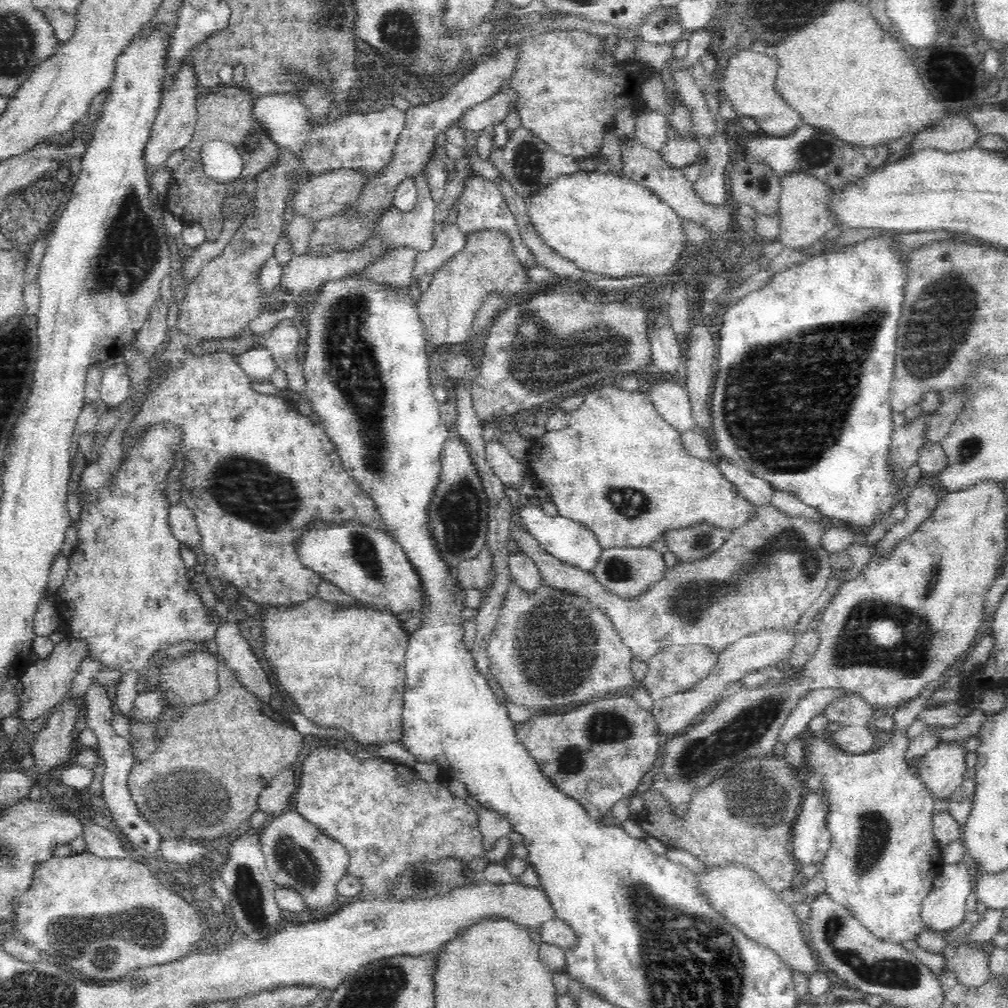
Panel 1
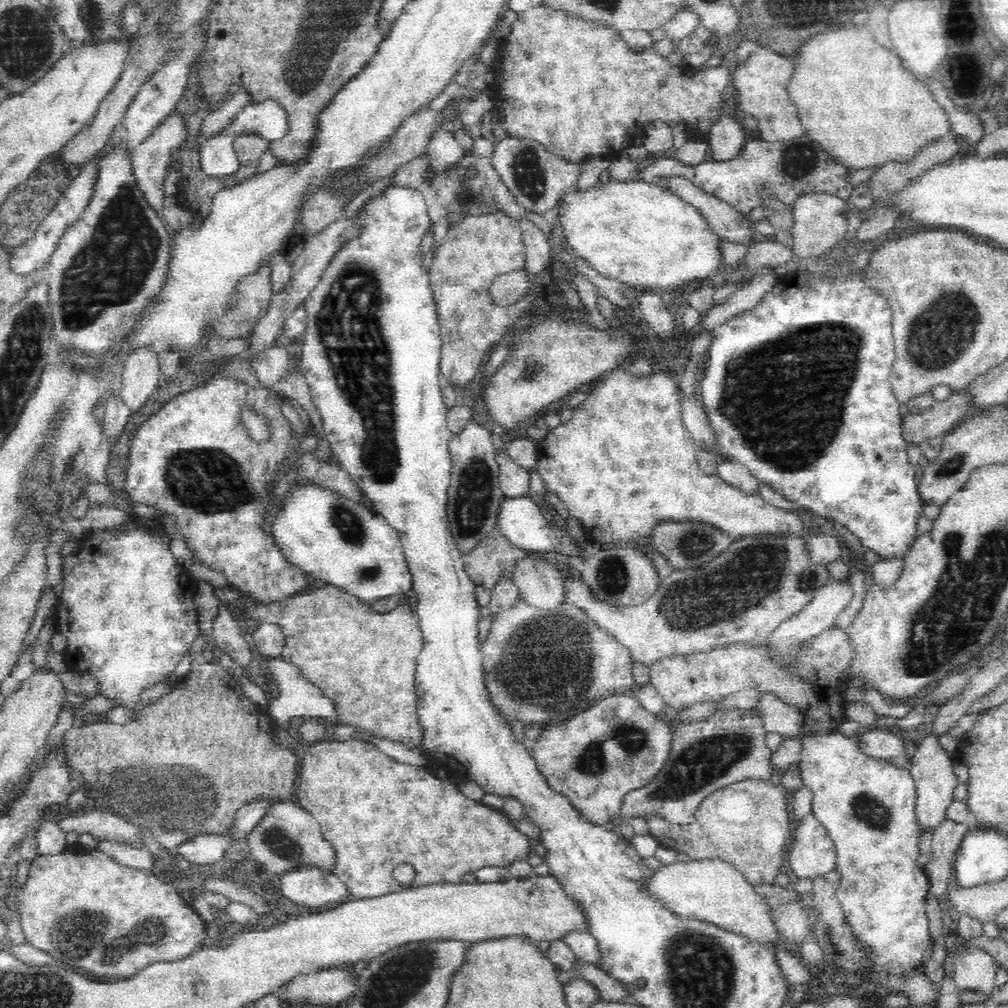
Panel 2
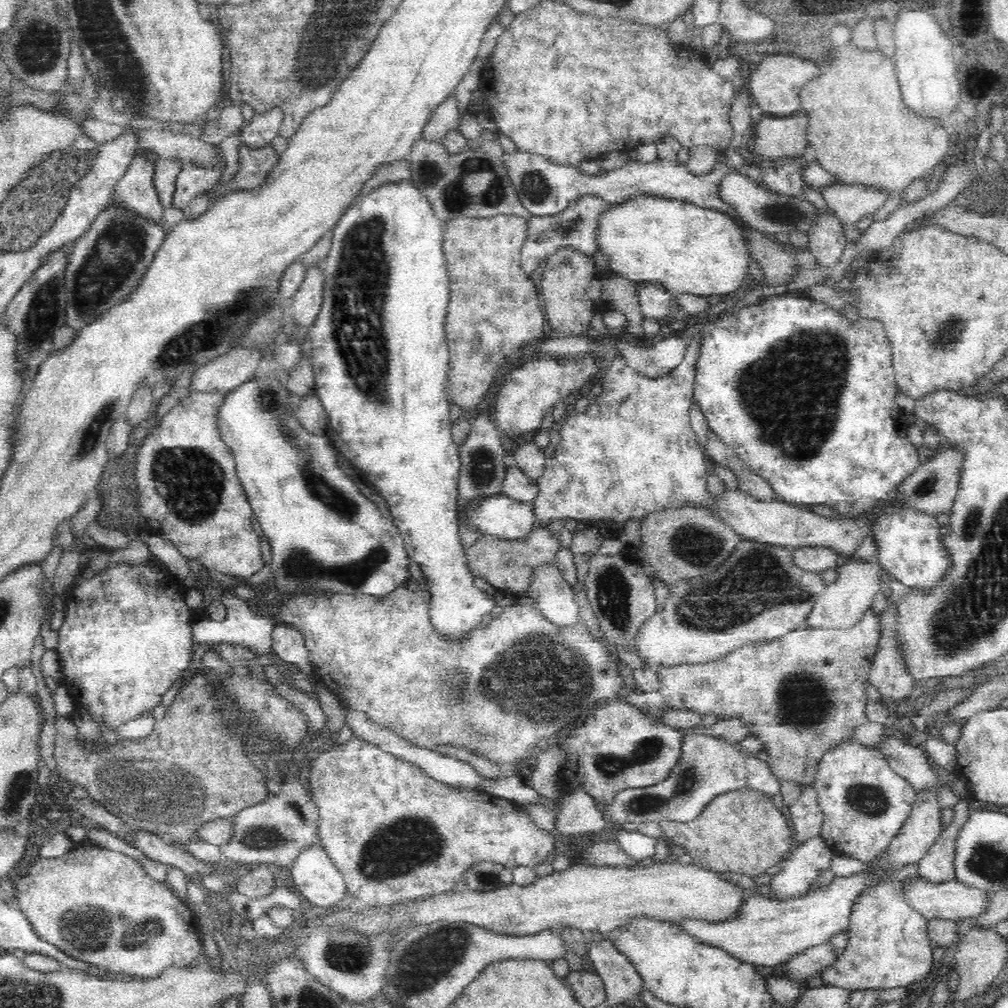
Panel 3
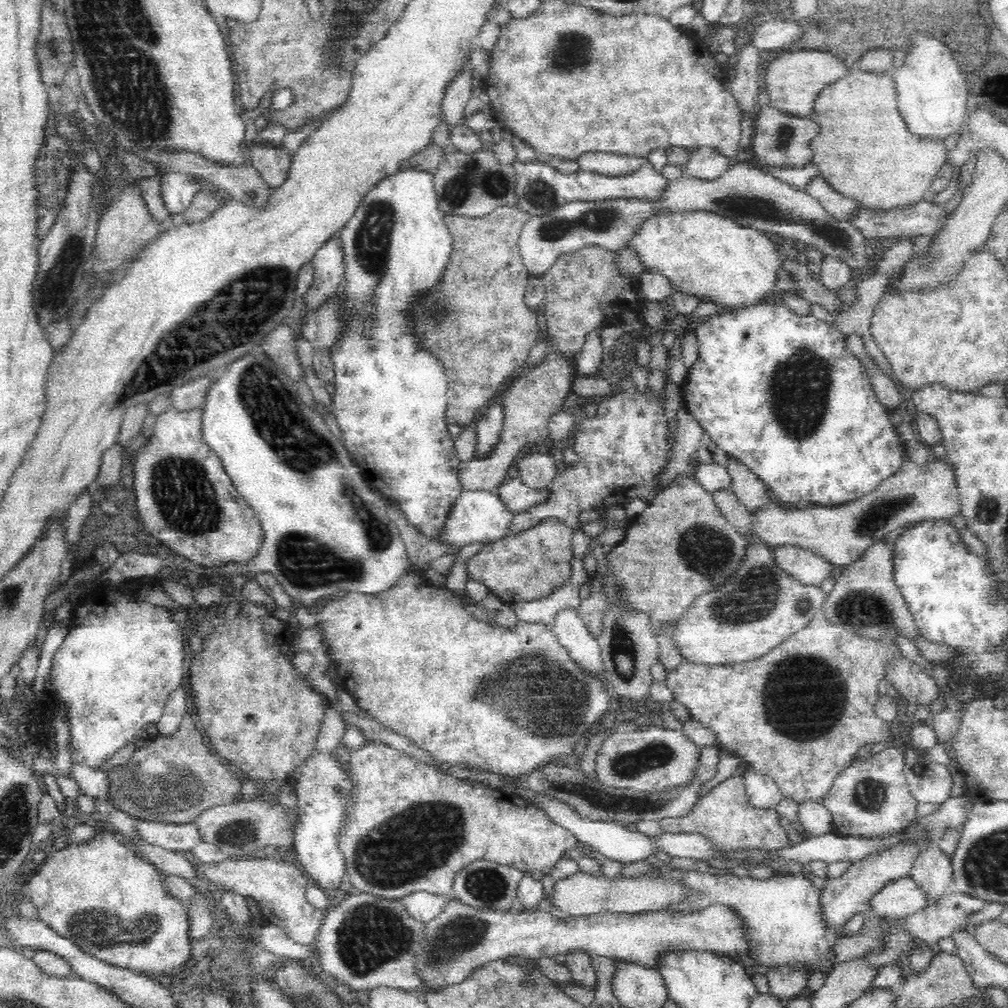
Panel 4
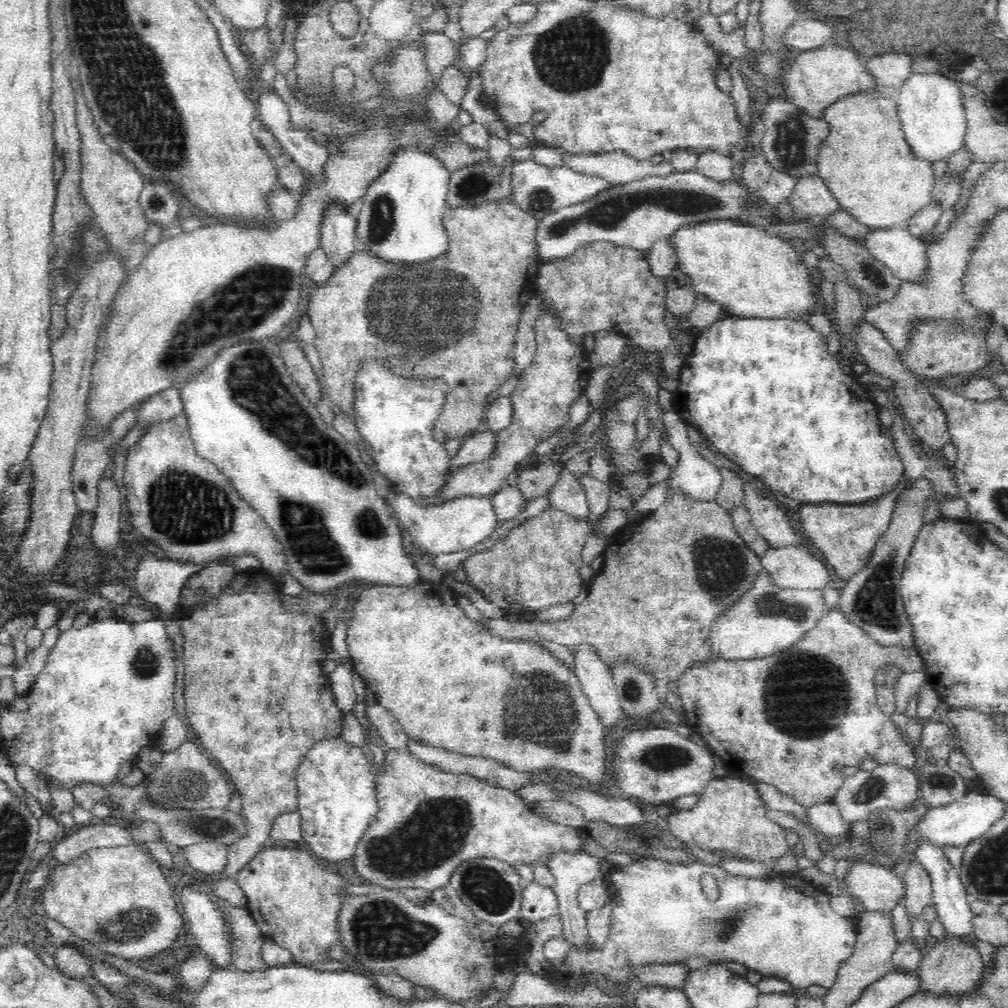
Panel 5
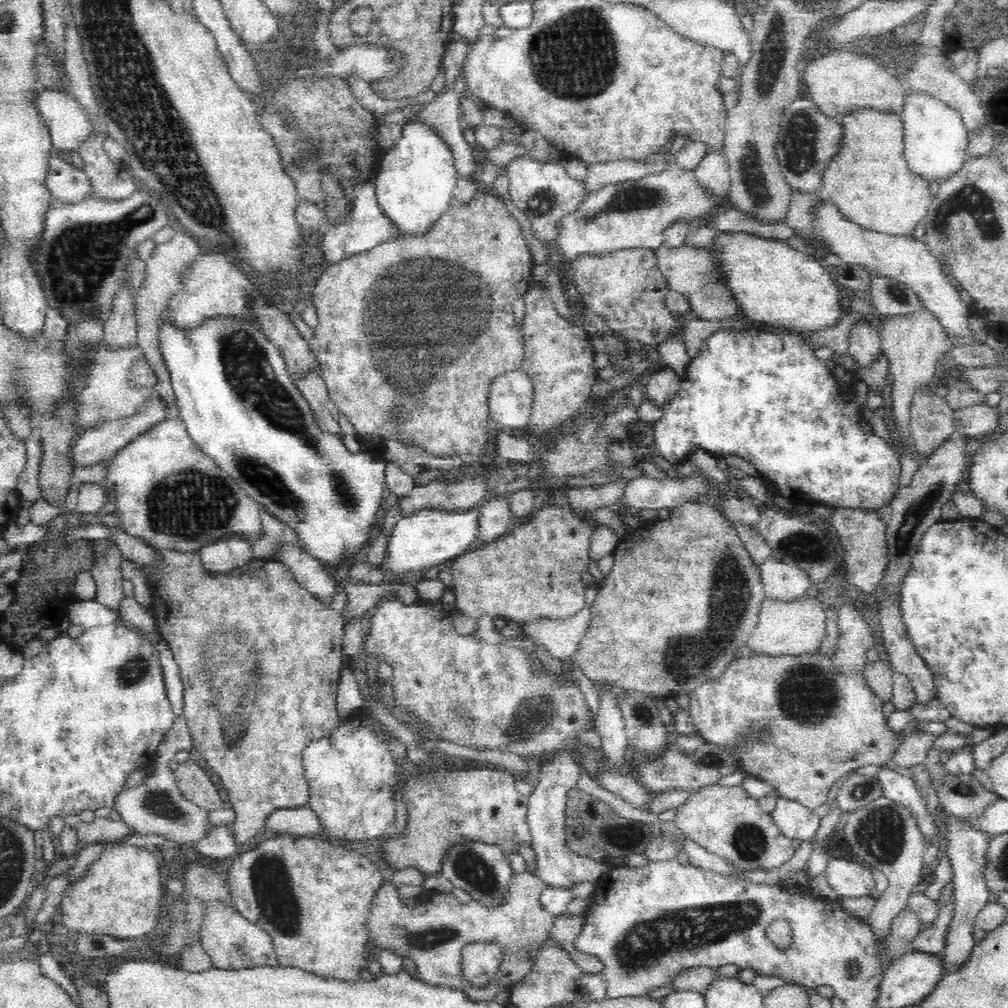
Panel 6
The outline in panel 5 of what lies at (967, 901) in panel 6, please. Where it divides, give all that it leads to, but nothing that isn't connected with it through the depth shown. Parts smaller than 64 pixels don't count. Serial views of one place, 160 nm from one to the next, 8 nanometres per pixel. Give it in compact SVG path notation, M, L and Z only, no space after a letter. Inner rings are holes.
M947 934L928 952L922 954L917 968L917 992L926 996L970 996L984 986L984 978L986 969L978 949Z

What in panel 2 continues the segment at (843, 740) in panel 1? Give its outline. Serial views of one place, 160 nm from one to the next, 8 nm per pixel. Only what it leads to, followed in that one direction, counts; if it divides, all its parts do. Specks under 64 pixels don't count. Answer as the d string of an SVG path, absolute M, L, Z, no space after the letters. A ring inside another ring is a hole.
M865 728L856 737L857 747L868 756L896 761L898 765L910 768L906 748L900 737L887 730Z

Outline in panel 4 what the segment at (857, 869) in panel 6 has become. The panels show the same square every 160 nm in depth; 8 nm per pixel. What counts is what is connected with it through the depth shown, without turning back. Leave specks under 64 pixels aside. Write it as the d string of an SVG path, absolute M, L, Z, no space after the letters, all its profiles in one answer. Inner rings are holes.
M908 876L889 882L874 896L872 913L875 916L897 915L897 918L902 918L912 916L918 910L929 909L935 901L914 878Z

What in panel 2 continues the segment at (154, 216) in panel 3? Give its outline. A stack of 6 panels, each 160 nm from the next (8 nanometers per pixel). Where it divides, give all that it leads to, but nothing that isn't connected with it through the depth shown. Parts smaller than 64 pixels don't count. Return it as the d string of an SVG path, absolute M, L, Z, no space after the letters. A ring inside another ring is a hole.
M174 109L171 114L167 115L167 118L163 119L163 122L155 127L141 143L138 143L133 151L133 165L134 175L136 175L136 181L143 191L147 202L150 206L153 206L158 213L161 214L163 203L165 200L164 182L166 176L168 176L168 166L172 161L172 156L179 152L178 148L183 144L187 137L187 117Z

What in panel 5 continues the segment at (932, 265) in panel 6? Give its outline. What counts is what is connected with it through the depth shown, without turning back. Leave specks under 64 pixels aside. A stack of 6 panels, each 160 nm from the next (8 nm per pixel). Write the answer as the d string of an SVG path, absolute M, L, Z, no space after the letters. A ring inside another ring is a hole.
M907 228L874 229L863 242L878 261L892 269L896 278L919 279L925 275L925 245Z

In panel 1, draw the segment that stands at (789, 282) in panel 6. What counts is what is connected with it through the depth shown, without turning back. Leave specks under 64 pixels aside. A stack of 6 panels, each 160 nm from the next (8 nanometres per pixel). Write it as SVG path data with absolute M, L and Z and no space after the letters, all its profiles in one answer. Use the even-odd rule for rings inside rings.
M578 169L572 174L558 175L554 180L546 183L546 186L539 187L538 190L535 190L534 194L528 195L524 201L528 207L526 214L528 214L528 220L530 220L530 226L534 228L534 232L536 232L536 234L538 234L538 238L542 240L542 244L550 246L550 248L552 248L556 254L560 254L562 258L572 260L572 262L574 262L580 270L584 270L584 272L595 272L598 276L612 278L624 278L634 275L660 278L660 276L664 276L666 274L674 274L676 266L678 266L678 262L681 262L683 259L688 259L686 252L688 242L687 238L684 238L681 229L682 217L678 216L674 210L670 209L670 207L664 205L658 197L650 193L650 190L632 182L622 174L604 172L603 169L594 169L589 171Z

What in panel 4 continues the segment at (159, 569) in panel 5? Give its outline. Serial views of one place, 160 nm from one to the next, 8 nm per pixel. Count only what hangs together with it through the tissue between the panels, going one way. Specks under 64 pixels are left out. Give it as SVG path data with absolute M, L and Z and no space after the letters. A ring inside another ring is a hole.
M258 350L247 353L242 358L222 369L225 369L225 371L216 377L216 384L208 392L206 404L203 405L202 428L204 438L206 443L222 457L226 472L234 480L234 486L240 490L242 498L246 500L256 513L263 531L263 542L256 559L249 562L246 567L230 566L226 569L219 570L225 572L229 577L244 575L253 578L256 578L260 572L270 572L276 578L278 584L286 591L288 597L292 599L295 608L304 606L312 609L318 600L325 596L328 598L334 597L340 590L350 593L381 594L391 586L394 586L394 583L398 582L404 574L409 572L408 568L410 563L405 543L398 527L390 520L387 511L390 505L389 500L384 499L378 491L369 486L368 481L361 473L362 469L356 466L349 457L350 454L348 454L348 451L343 445L342 437L335 436L328 429L323 417L302 402L302 399L298 395L298 384L288 378L276 364Z

